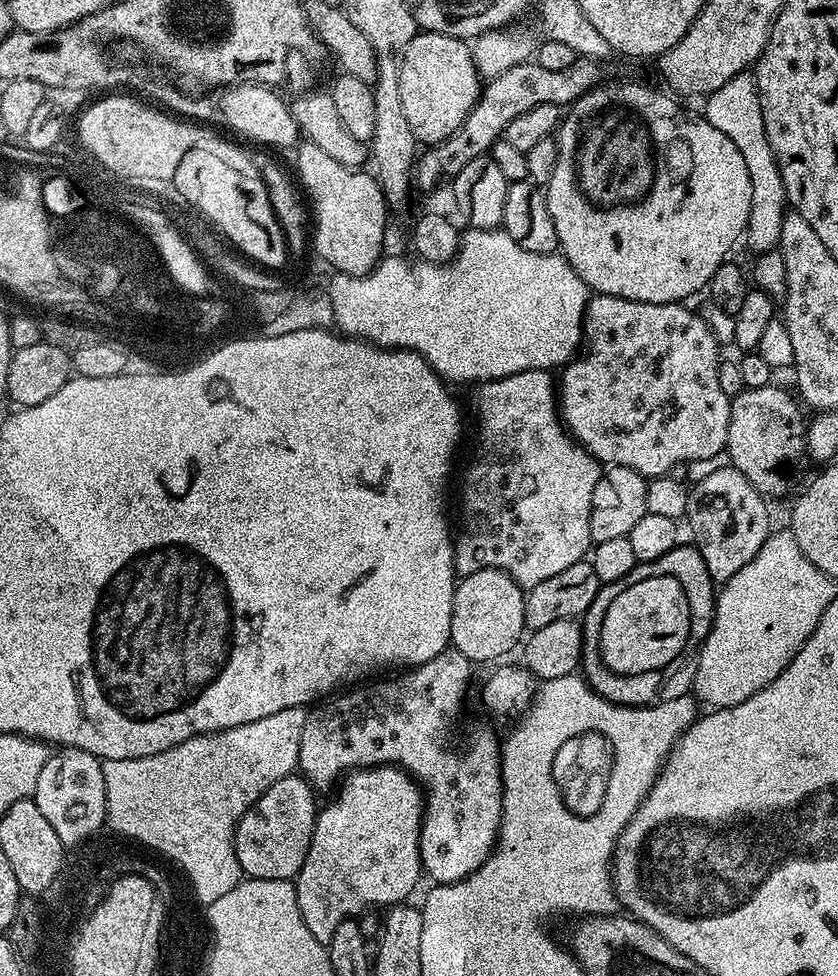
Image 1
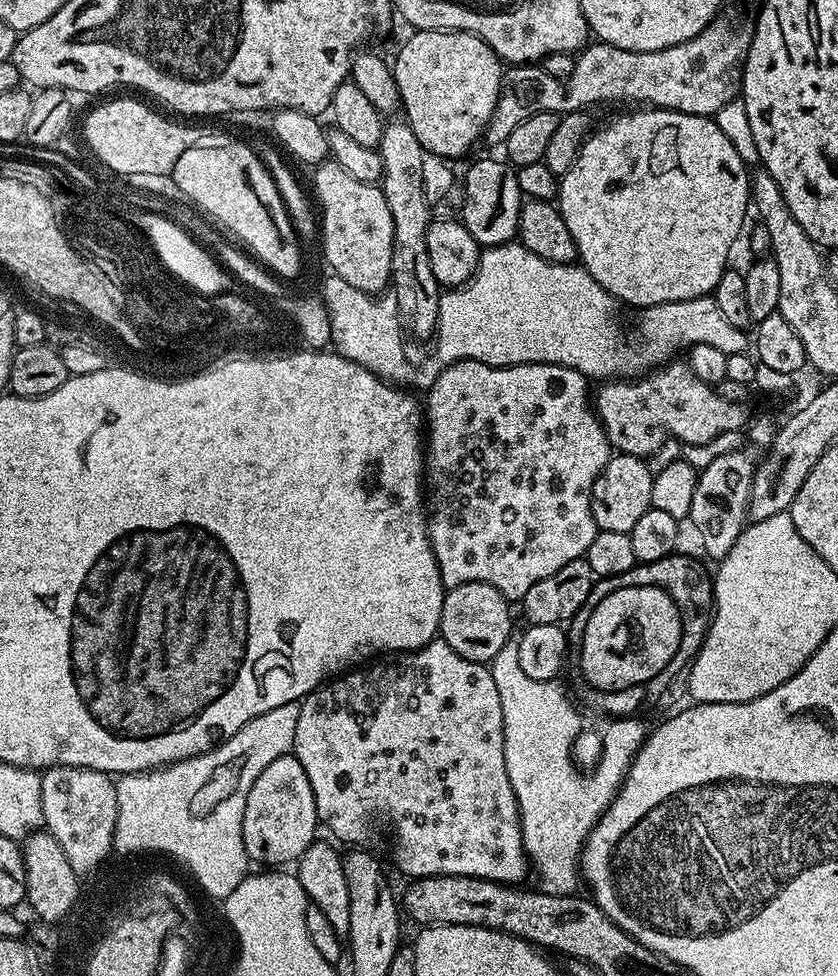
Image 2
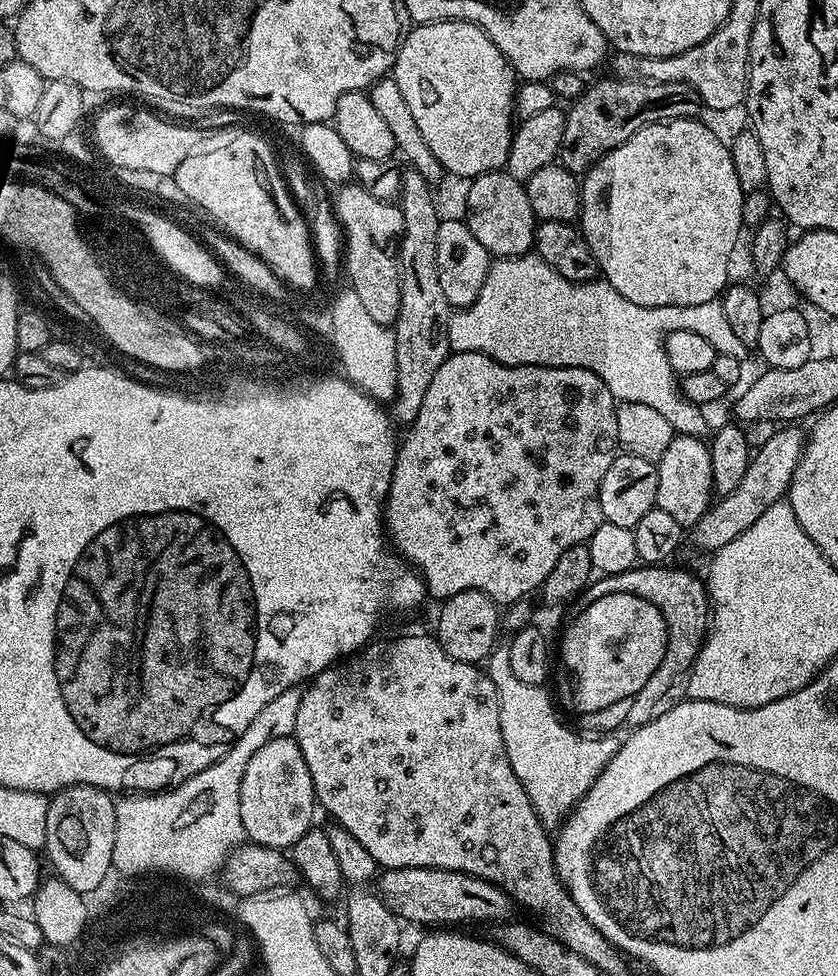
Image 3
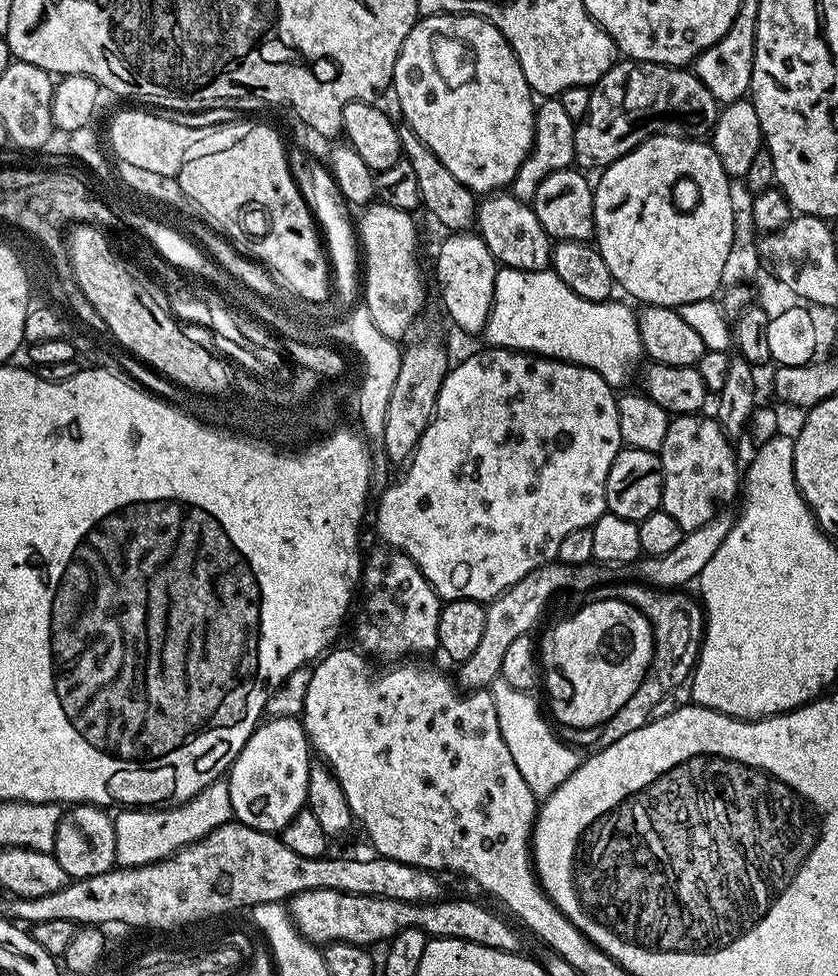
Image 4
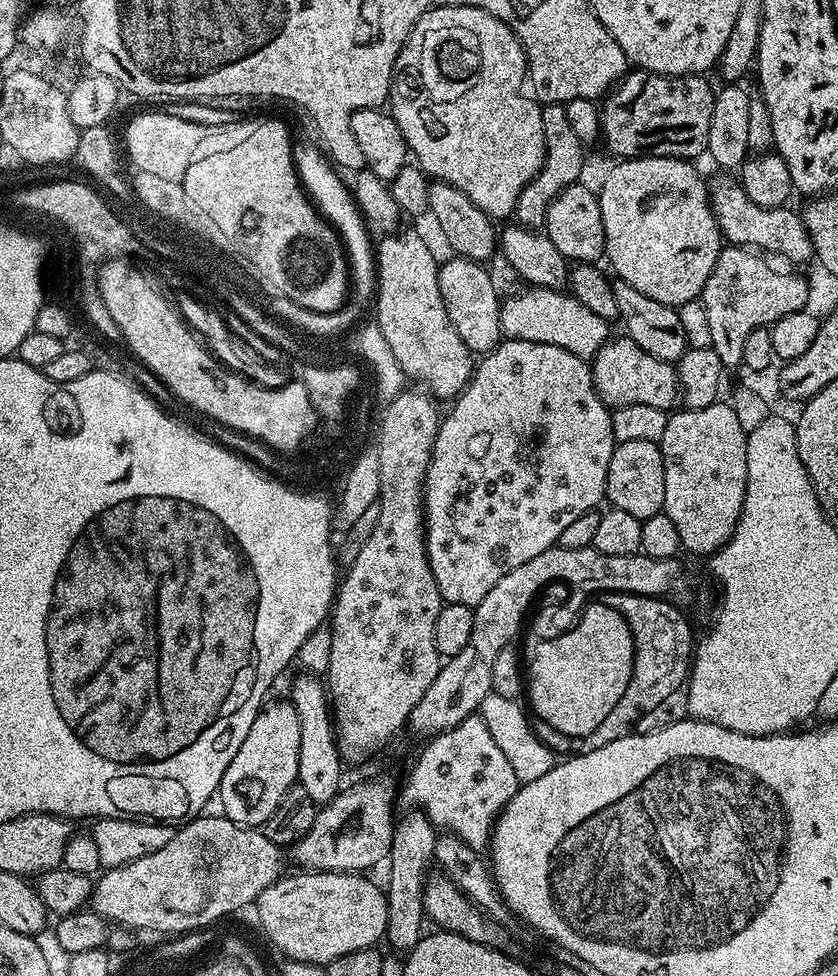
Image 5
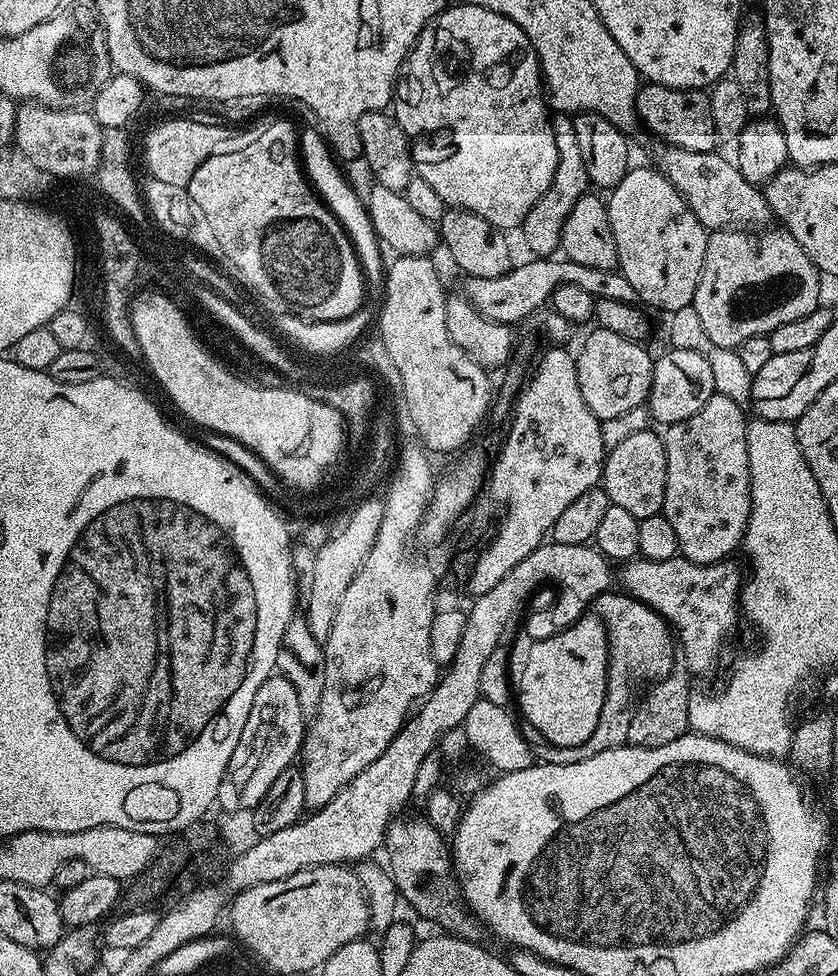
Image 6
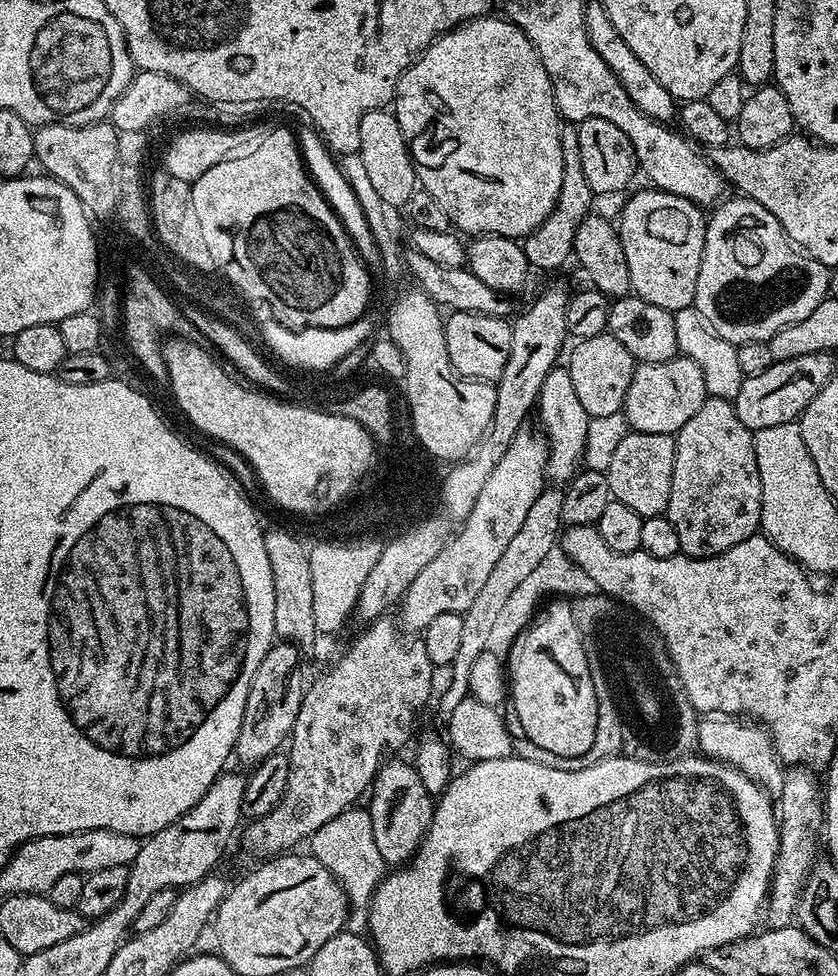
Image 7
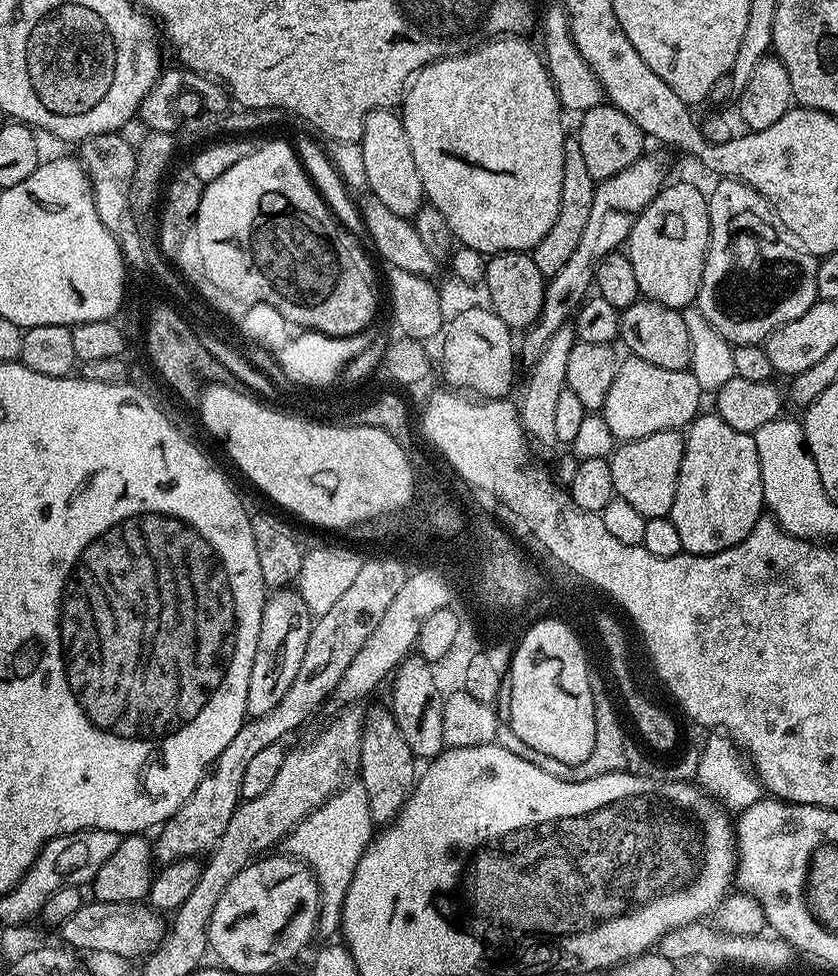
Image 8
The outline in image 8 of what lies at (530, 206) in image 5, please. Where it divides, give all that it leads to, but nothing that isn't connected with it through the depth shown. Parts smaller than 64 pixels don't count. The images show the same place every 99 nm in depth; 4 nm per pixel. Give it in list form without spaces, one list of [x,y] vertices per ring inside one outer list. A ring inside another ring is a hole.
[[[574,138],[564,141],[564,165],[562,166],[562,198],[558,218],[554,218],[554,226],[550,226],[550,234],[538,242],[530,255],[538,270],[545,278],[550,278],[566,266],[566,262],[578,250],[578,241],[582,238],[582,230],[590,218],[590,209],[594,206],[594,194],[597,181],[593,180],[590,170],[586,170],[586,162],[582,159],[582,146]]]

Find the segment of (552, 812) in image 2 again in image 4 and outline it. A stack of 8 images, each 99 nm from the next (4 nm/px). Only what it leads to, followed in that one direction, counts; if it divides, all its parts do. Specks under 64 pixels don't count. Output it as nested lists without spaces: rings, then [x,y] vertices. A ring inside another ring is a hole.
[[[499,678],[490,686],[490,691],[498,710],[498,726],[502,730],[502,738],[510,746],[510,754],[514,754],[514,762],[522,770],[536,797],[549,796],[554,790],[558,790],[558,786],[562,786],[562,782],[566,782],[566,778],[570,778],[570,774],[574,774],[574,770],[580,765],[581,753],[576,753],[579,751],[556,732],[552,733],[553,725],[546,719],[542,708],[540,713],[535,695],[514,690]]]

